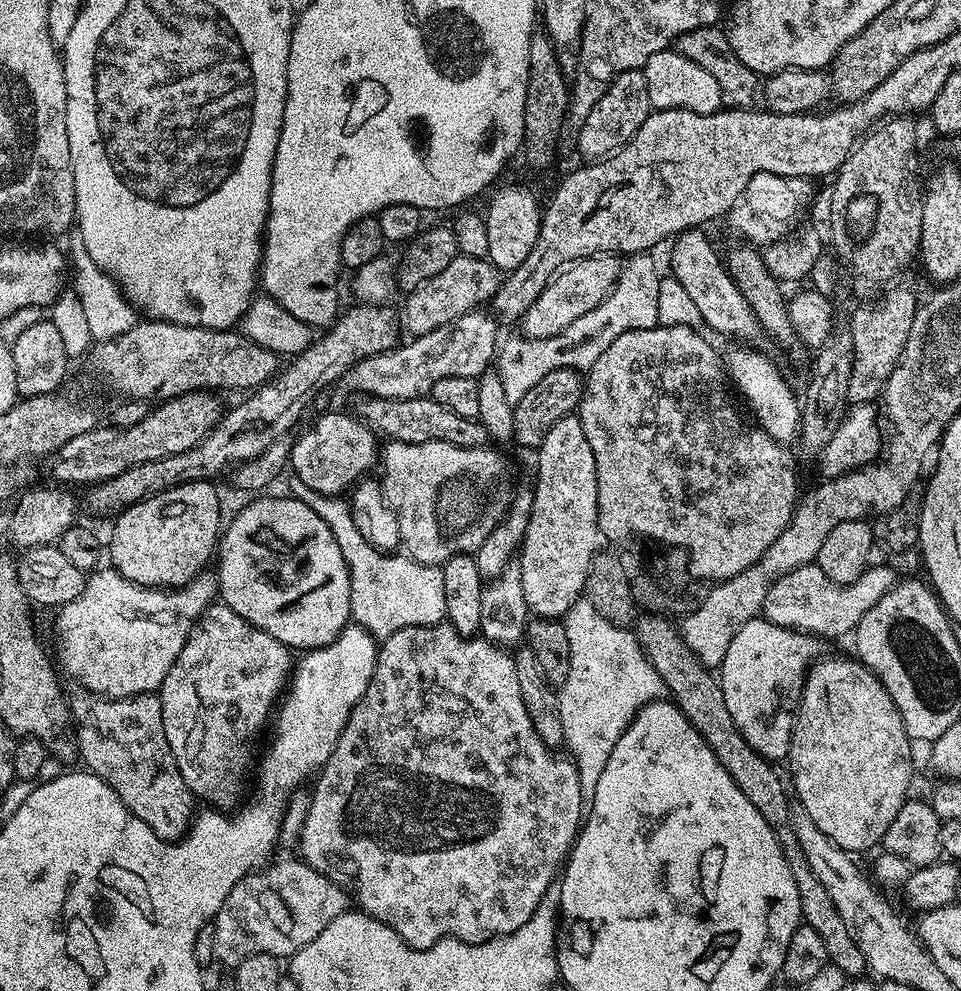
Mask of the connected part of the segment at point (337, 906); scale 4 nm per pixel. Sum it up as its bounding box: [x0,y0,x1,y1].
[214,859,350,969]

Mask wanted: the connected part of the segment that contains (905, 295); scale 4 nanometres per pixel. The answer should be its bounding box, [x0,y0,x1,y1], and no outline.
[848,287,918,404]

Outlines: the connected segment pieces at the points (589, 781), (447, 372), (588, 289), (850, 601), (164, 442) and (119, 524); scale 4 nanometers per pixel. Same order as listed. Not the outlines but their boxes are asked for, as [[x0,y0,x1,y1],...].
[[558,598,665,798],[346,311,497,400],[522,252,622,339],[763,562,898,638],[51,391,222,486],[111,480,222,588]]

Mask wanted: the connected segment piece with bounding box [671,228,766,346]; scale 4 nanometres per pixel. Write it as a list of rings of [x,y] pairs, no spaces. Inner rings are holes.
[[[689,228],[675,237],[676,245],[672,248],[671,275],[682,282],[686,294],[698,306],[701,321],[709,324],[716,332],[724,336],[733,336],[733,341],[743,342],[748,346],[759,345],[759,340],[765,339],[765,332],[756,320],[754,310],[746,302],[746,298],[732,281],[732,275],[727,270],[725,261],[716,253],[714,245],[708,241],[708,236],[700,228]]]

